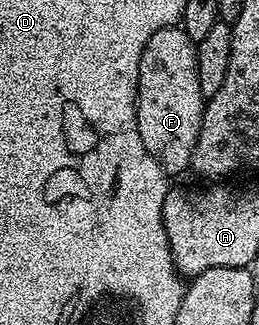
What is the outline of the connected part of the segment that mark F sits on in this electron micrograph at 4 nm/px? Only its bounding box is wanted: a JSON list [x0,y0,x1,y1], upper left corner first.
[138,26,204,177]

